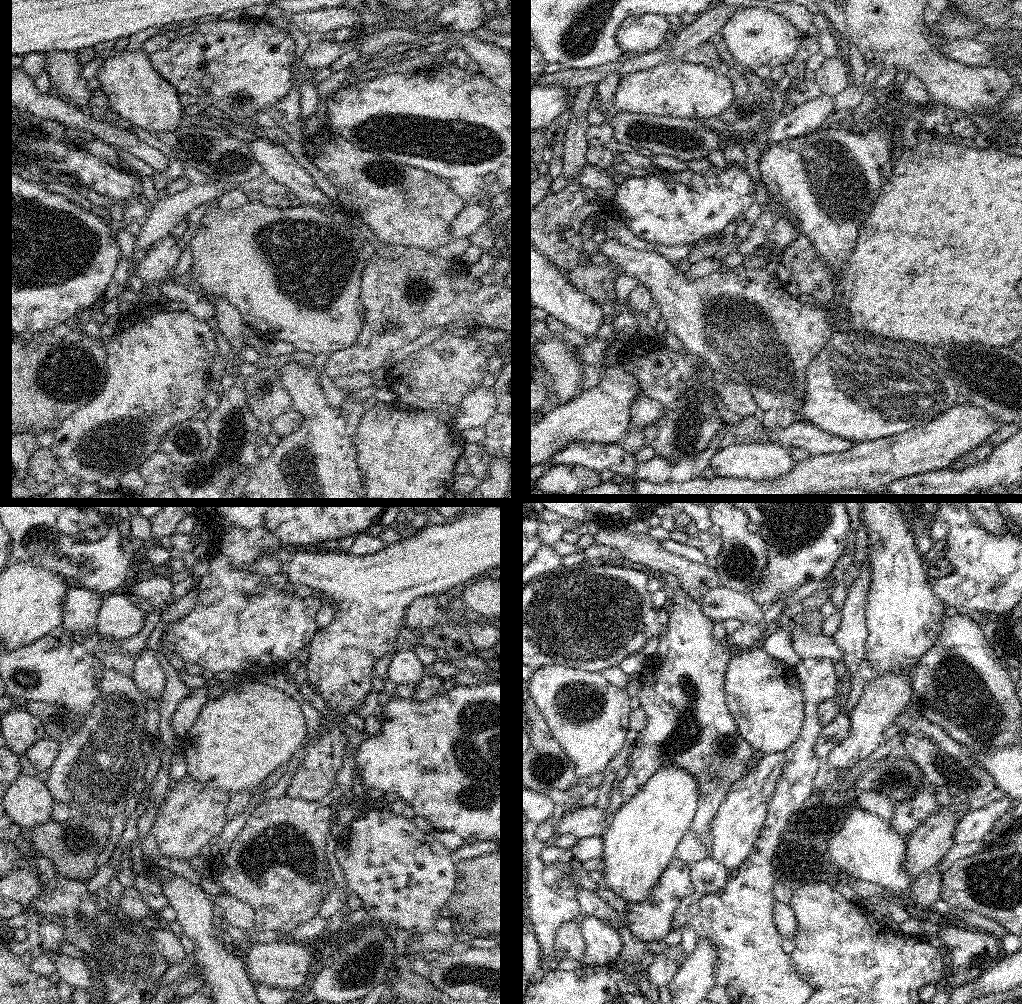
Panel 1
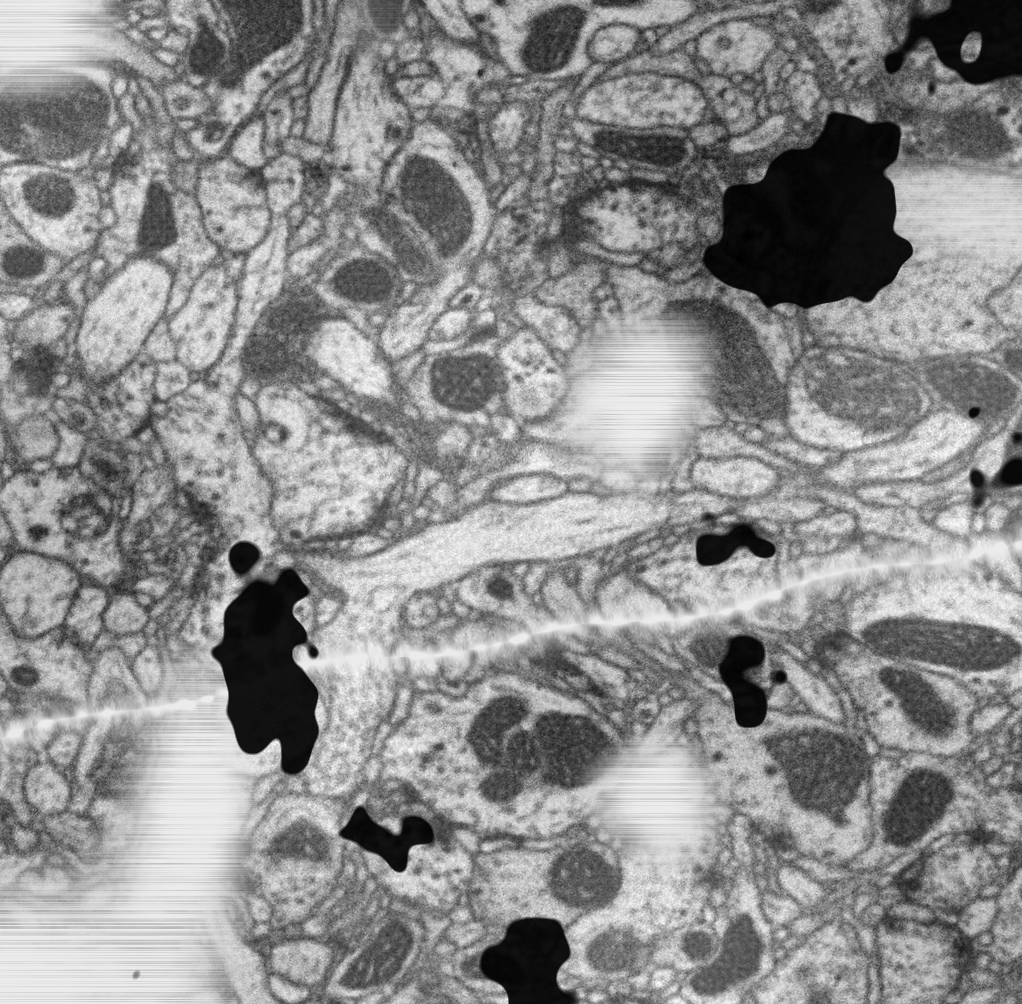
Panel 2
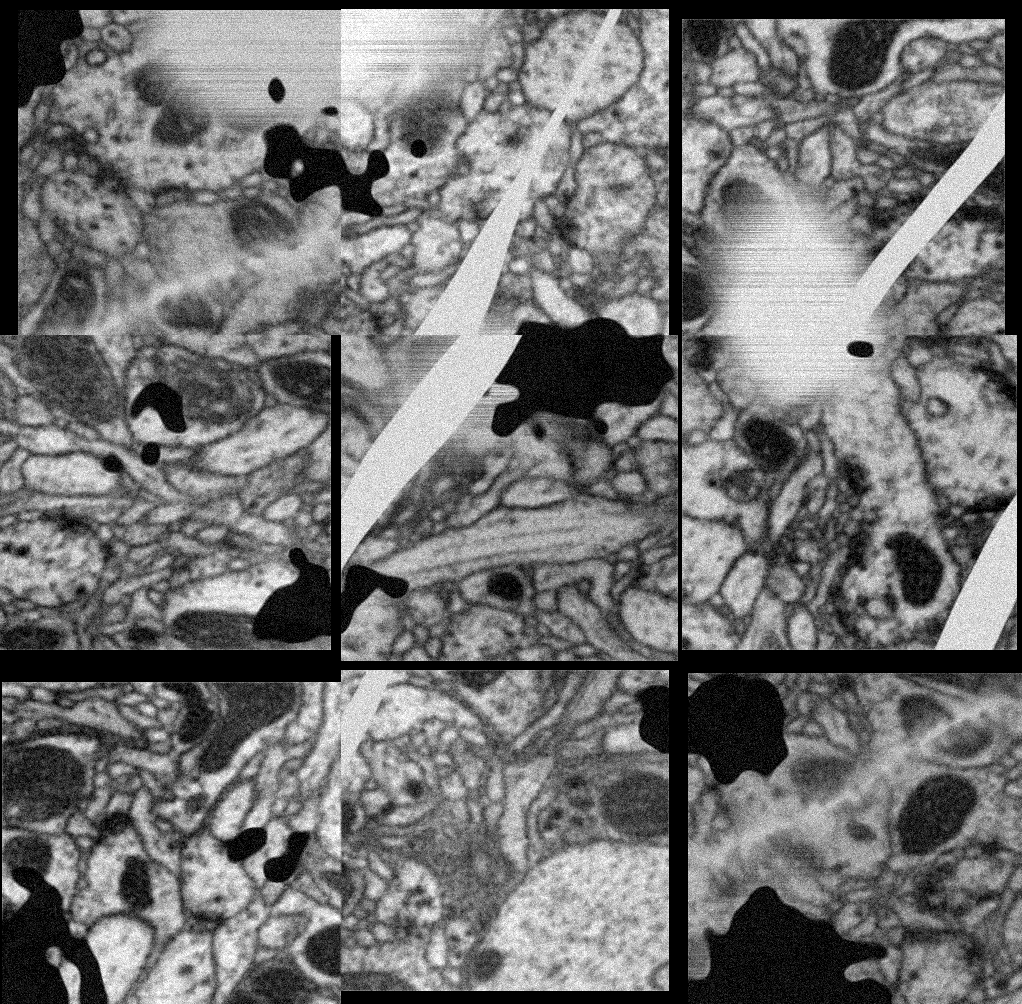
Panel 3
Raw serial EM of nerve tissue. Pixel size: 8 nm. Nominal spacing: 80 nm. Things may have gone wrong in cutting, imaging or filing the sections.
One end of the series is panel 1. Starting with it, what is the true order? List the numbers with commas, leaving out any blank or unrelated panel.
1, 2, 3

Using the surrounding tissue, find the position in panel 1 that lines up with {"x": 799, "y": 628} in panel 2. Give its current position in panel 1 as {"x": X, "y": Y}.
{"x": 290, "y": 124}

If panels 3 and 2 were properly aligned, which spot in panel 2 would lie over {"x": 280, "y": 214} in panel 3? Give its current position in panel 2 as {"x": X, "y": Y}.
{"x": 605, "y": 859}

